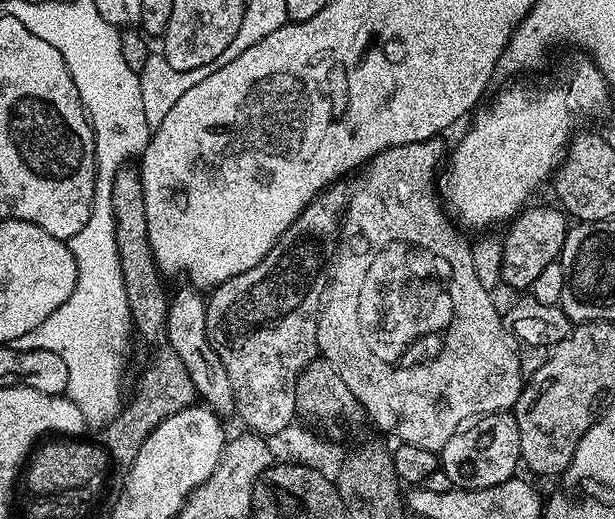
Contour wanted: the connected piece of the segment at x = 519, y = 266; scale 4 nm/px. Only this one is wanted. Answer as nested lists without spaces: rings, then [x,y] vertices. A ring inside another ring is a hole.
[[[528,206],[510,222],[507,236],[502,236],[503,277],[502,282],[511,287],[530,289],[541,271],[550,263],[556,262],[563,254],[563,242],[569,230],[569,219],[558,206]]]

